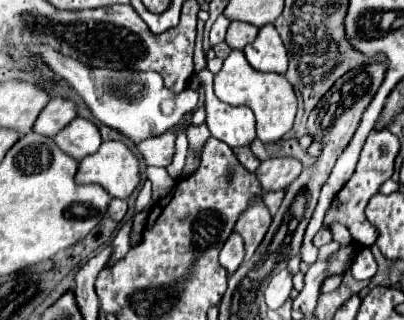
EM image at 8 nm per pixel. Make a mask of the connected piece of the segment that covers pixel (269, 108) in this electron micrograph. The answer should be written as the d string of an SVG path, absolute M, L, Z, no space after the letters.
M233 50L227 56L221 72L215 74L213 88L221 102L227 102L231 106L245 104L253 110L257 118L257 138L261 142L265 144L277 142L293 128L293 120L297 114L297 96L295 96L293 86L287 82L283 74L265 74L251 68L241 50Z

